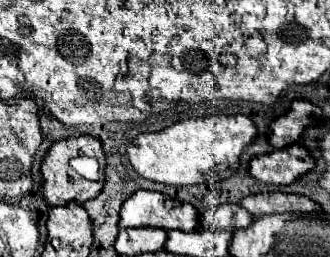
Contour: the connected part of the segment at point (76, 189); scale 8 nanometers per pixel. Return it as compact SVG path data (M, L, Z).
M89 135L57 141L49 149L49 153L45 155L45 161L41 165L41 173L43 173L43 187L41 187L41 191L43 191L43 197L45 197L45 201L49 205L67 205L71 201L85 203L89 199L95 199L101 193L103 179L87 181L69 165L69 159L73 159L73 157L79 157L79 155L93 155L95 157L95 153L103 153L103 149L101 149L101 143L95 137L89 137Z

